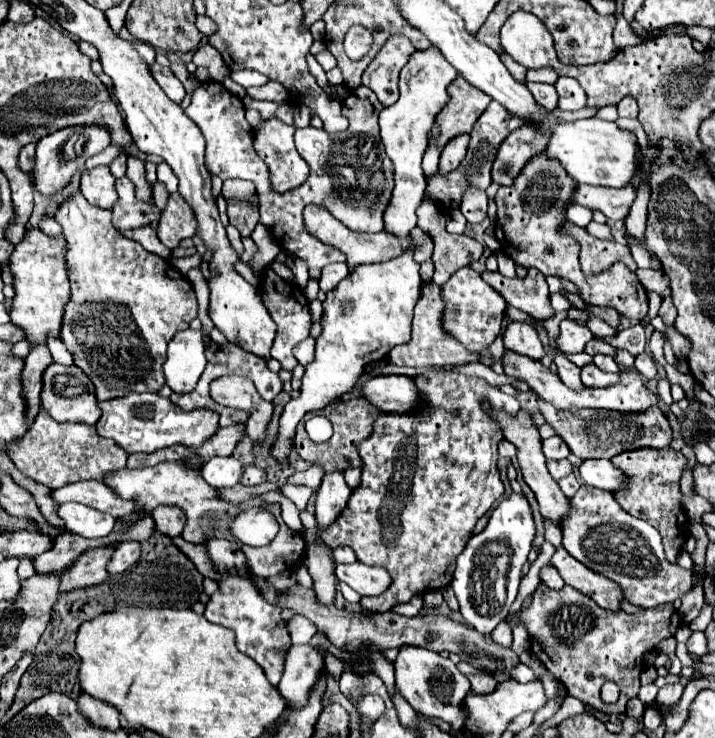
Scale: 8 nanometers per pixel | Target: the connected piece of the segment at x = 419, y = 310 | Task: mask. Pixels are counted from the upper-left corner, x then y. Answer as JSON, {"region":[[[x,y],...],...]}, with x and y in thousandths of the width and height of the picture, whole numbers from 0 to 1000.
{"region":[[[593,383],[587,394],[587,405],[579,416],[579,435],[576,435],[576,459],[573,465],[557,467],[545,476],[543,486],[551,495],[568,495],[568,497],[599,497],[599,486],[607,486],[607,495],[621,497],[621,495],[652,495],[663,489],[674,489],[671,478],[655,476],[643,462],[638,462],[632,454],[627,454],[618,443],[618,424],[621,424],[621,405],[618,405],[618,392],[610,383]]]}

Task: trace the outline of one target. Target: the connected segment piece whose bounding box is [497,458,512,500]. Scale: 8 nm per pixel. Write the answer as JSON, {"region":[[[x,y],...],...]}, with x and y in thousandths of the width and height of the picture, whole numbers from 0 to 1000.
{"region":[[[698,621],[697,627],[695,627],[695,633],[699,641],[699,648],[705,656],[705,661],[706,661],[706,667],[702,672],[702,678],[708,676],[708,673],[710,673],[710,671],[713,671],[713,668],[716,668],[716,661],[709,645],[709,631],[713,627],[713,622],[710,621]]]}

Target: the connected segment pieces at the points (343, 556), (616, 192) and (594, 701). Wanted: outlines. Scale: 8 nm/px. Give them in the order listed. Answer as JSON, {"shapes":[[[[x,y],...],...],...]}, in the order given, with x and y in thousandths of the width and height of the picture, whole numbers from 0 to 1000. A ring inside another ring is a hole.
{"shapes":[[[[470,741],[464,747],[464,752],[467,752],[470,763],[495,763],[498,760],[498,752],[495,752],[495,747],[490,741]]],[[[808,251],[808,259],[803,259],[803,272],[808,278],[836,283],[850,297],[859,297],[859,299],[873,299],[878,294],[887,267],[890,267],[890,259],[884,251],[873,256]]],[[[755,790],[747,801],[741,825],[724,828],[713,844],[719,847],[724,841],[730,841],[741,858],[741,882],[792,931],[794,942],[842,966],[873,966],[876,950],[892,942],[895,912],[903,901],[901,885],[912,882],[926,866],[940,863],[954,836],[940,817],[887,833],[850,828],[800,795],[772,801]],[[848,920],[862,923],[867,931],[867,947],[859,955],[848,955],[839,947],[839,931]]]]}

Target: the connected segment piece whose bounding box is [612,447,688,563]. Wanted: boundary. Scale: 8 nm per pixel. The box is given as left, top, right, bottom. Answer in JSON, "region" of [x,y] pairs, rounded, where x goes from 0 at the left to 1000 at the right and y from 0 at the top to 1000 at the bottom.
{"region":[[[940,606],[931,608],[898,608],[898,611],[878,611],[876,617],[864,617],[856,622],[862,633],[870,633],[881,644],[881,665],[870,665],[864,671],[864,679],[881,698],[895,701],[906,706],[912,714],[920,717],[926,725],[931,756],[944,763],[948,749],[954,747],[954,738],[959,733],[959,695],[951,682],[954,668],[951,668],[951,646],[959,633],[959,619]]]}

